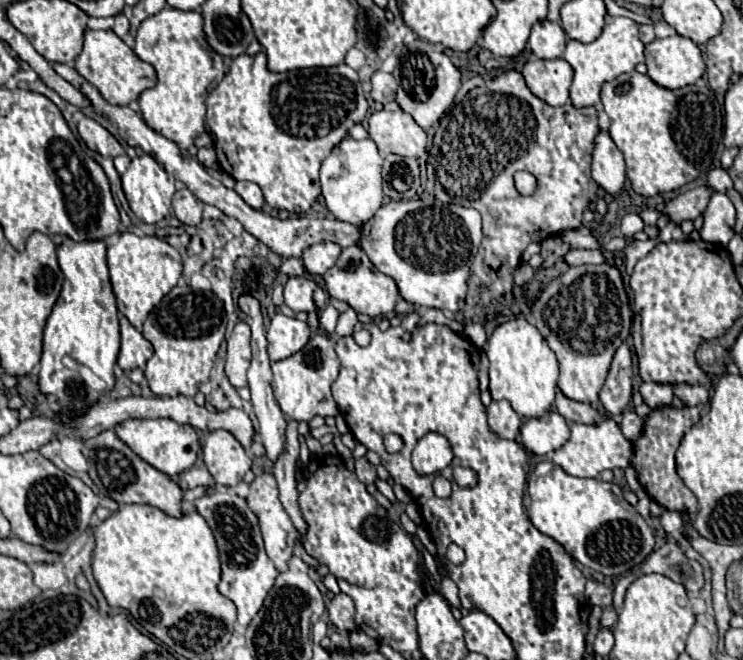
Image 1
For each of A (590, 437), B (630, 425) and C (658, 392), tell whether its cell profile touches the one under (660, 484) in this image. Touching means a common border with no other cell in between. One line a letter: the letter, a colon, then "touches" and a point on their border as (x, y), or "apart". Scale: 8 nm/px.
A: touches (633, 454)
B: touches (641, 431)
C: touches (661, 406)

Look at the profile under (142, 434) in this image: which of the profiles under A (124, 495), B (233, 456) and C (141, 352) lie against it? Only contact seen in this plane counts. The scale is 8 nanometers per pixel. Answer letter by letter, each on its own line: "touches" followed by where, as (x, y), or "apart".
A: touches (140, 456)
B: touches (200, 449)
C: apart

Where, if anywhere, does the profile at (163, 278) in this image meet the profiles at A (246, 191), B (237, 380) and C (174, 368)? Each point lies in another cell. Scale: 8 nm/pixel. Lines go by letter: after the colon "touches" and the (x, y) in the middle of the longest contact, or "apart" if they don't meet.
A: apart
B: apart
C: touches (157, 305)

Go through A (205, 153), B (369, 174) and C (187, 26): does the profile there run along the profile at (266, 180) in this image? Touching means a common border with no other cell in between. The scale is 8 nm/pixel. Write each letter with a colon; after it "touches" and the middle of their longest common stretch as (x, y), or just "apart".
A: touches (216, 156)
B: touches (323, 161)
C: touches (205, 103)

